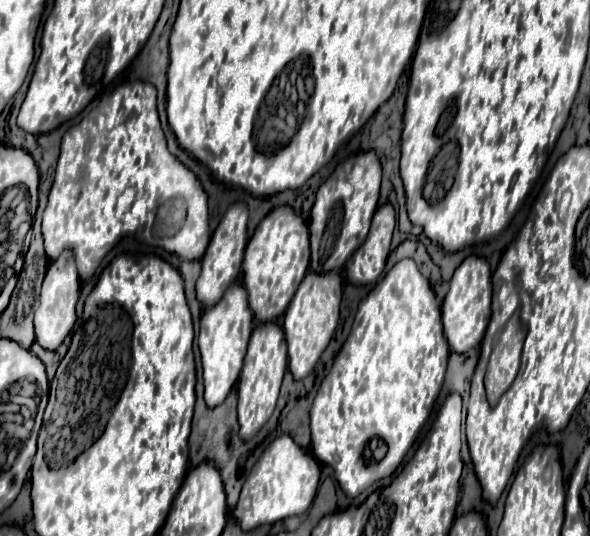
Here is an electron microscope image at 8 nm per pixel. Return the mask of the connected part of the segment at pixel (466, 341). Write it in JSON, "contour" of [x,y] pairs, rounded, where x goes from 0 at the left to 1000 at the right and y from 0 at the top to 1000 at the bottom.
{"contour":[[[790,481],[780,500],[769,507],[763,522],[763,545],[749,567],[749,601],[759,642],[769,657],[786,660],[797,649],[814,646],[820,619],[831,601],[831,567],[834,567],[834,526],[831,526],[831,496],[817,481]]]}

